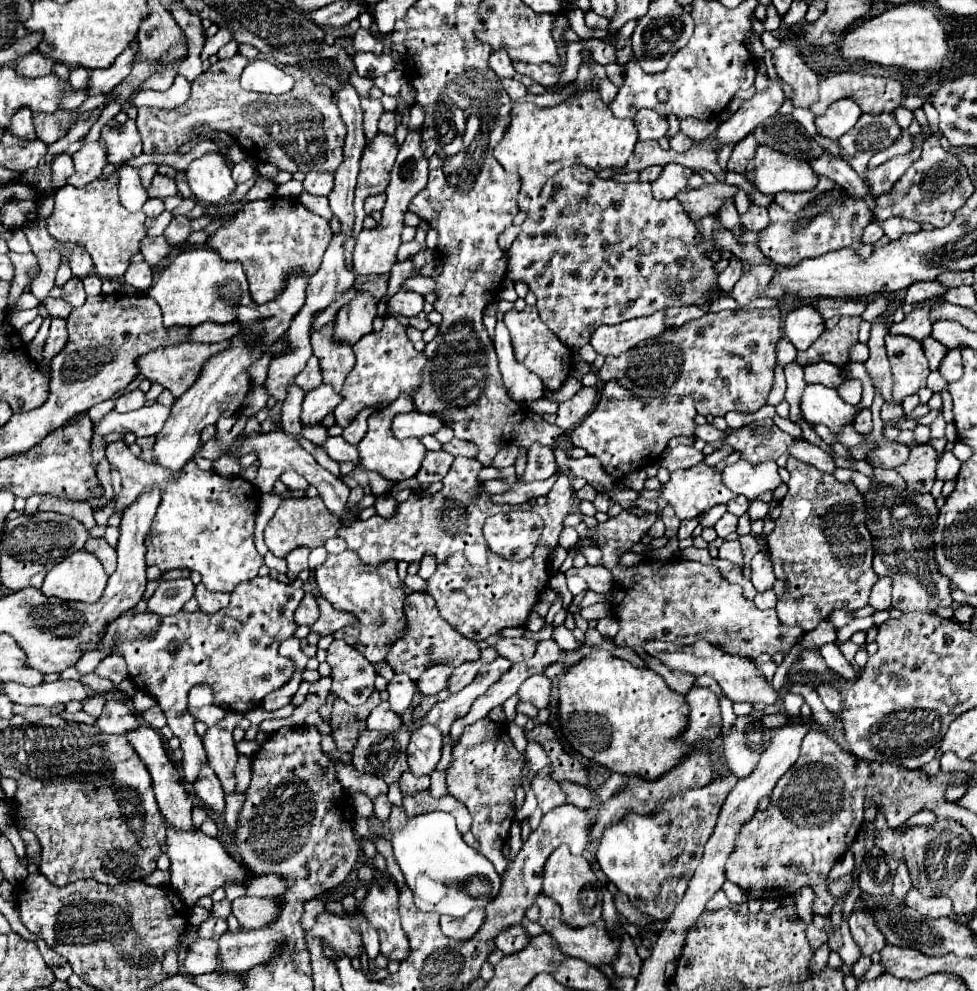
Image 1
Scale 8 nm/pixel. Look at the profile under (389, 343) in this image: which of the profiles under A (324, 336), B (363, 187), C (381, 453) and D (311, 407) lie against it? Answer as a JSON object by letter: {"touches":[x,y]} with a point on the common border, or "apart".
{"A":{"touches":[351,369]},"B":"apart","C":{"touches":[396,398]},"D":{"touches":[340,402]}}

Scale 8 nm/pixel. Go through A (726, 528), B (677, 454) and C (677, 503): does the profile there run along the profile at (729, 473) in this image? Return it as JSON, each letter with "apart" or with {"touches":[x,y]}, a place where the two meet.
{"A":"apart","B":"apart","C":{"touches":[726,485]}}

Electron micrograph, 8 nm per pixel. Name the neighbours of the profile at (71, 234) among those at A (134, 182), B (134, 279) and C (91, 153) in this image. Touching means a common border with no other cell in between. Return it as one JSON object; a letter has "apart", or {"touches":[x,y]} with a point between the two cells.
{"A":{"touches":[119,197]},"B":{"touches":[125,271]},"C":{"touches":[83,185]}}

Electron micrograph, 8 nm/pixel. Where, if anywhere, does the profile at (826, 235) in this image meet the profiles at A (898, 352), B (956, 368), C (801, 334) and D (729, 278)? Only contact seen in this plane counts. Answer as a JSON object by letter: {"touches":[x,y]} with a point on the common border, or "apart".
{"A":"apart","B":"apart","C":"apart","D":"apart"}

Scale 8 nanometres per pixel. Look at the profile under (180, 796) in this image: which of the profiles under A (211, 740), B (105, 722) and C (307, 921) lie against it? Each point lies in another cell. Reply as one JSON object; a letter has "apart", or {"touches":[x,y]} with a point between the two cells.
{"A":"apart","B":{"touches":[134,728]},"C":"apart"}

